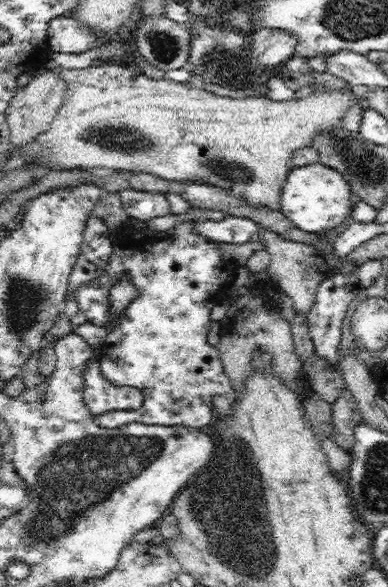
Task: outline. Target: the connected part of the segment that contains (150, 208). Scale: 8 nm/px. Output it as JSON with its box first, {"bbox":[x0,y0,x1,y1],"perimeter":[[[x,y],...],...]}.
{"bbox":[119,188,172,223],"perimeter":[[[132,188],[121,189],[119,193],[122,206],[130,219],[135,218],[146,223],[155,217],[172,215],[166,197],[162,193],[150,193]]]}

